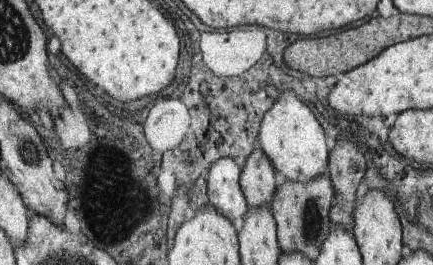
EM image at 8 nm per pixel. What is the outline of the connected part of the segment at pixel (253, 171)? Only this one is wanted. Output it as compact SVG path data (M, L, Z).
M256 143L253 153L245 160L242 174L243 193L251 209L261 205L270 206L280 181L271 159Z

